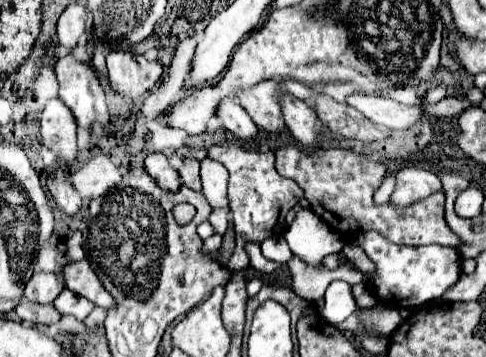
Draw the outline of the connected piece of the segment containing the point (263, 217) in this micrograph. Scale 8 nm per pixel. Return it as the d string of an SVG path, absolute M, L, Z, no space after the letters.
M217 144L217 146L211 146L207 154L219 160L229 170L227 198L233 212L237 246L227 266L229 270L247 270L249 256L245 254L245 242L261 242L273 232L279 218L281 200L291 200L293 188L299 188L299 186L291 178L279 176L279 172L275 170L275 154L271 150L255 152L255 150L245 150L239 144Z

